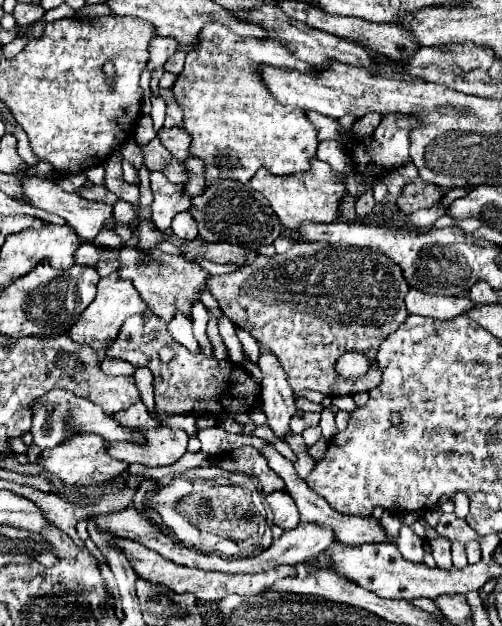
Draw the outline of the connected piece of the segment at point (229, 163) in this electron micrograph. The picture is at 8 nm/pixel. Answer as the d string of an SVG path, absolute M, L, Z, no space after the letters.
M210 22L204 26L196 50L188 52L184 72L172 86L184 108L182 126L192 136L190 152L206 162L208 184L222 178L248 182L262 166L278 176L304 174L310 170L310 160L316 158L318 128L308 120L308 110L280 104L262 82L262 66L318 72L316 66L296 60L276 38L244 38L218 22Z

